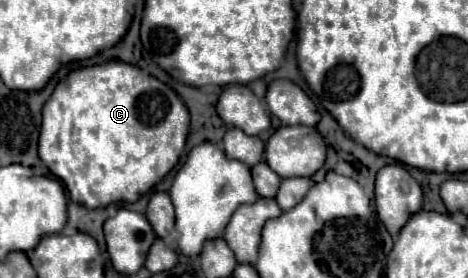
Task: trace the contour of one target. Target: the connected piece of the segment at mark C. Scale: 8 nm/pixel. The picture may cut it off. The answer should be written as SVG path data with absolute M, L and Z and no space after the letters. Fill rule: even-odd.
M108 61L104 65L70 71L58 81L44 105L38 155L46 167L64 181L74 203L88 209L106 207L114 201L132 203L176 167L186 145L188 125L188 109L176 91L130 63Z

